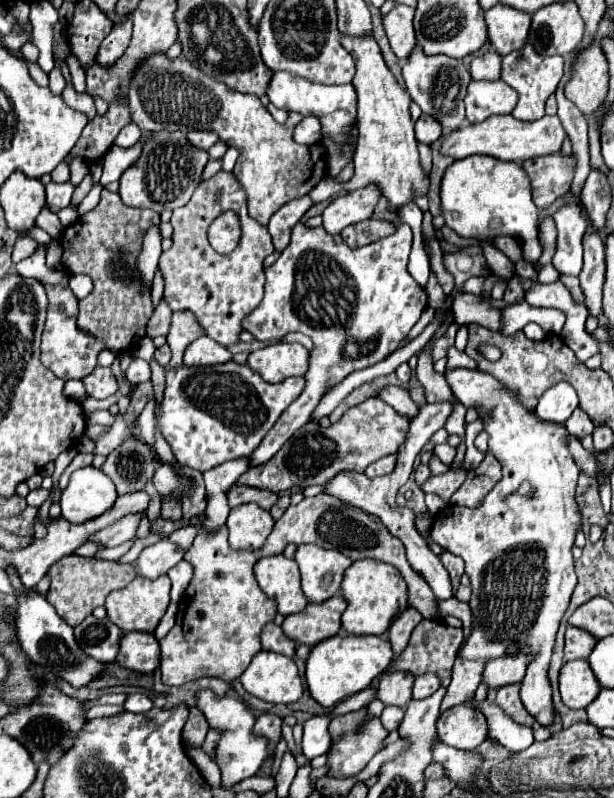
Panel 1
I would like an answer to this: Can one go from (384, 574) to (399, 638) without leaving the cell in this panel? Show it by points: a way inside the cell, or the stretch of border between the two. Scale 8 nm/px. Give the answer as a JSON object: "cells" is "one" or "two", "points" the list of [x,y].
{"cells":"two","points":[[386,634],[388,633],[390,626],[392,626],[392,624],[394,623],[394,620],[403,611],[406,611],[406,608],[409,607]]}

